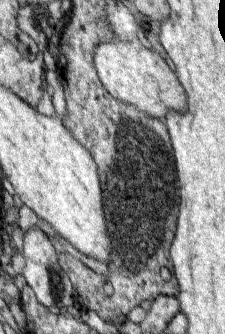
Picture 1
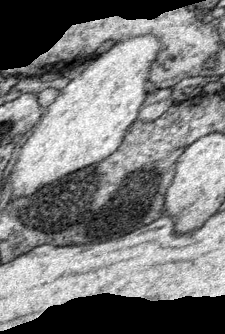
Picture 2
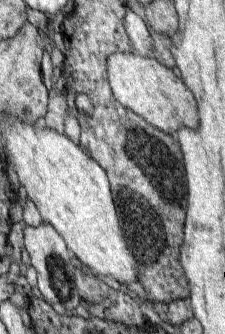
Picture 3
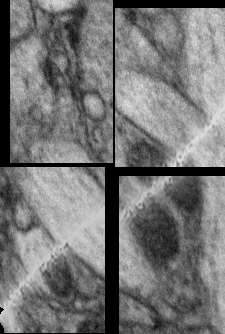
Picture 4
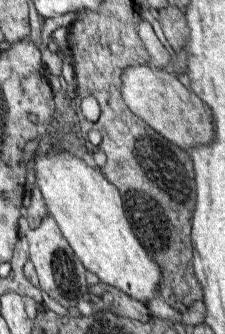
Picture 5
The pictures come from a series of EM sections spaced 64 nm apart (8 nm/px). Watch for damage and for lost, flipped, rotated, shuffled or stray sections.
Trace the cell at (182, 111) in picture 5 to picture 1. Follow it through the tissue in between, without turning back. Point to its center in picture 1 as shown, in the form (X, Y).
(133, 75)

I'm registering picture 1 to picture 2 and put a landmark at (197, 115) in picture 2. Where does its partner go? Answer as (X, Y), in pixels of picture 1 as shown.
(79, 74)

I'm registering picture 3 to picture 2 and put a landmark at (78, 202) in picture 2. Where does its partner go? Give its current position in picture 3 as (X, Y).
(140, 208)

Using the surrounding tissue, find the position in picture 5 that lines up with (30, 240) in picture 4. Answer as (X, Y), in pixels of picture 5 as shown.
(40, 237)

